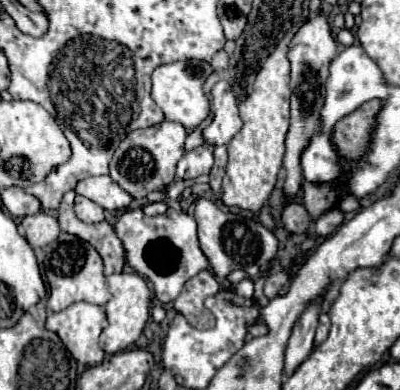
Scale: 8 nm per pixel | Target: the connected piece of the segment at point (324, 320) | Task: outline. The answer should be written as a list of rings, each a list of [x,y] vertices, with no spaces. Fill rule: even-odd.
[[[320,312],[320,322],[318,322],[318,328],[316,328],[316,340],[314,342],[320,344],[322,340],[326,340],[328,332],[330,332],[330,318],[328,318],[326,312]]]

